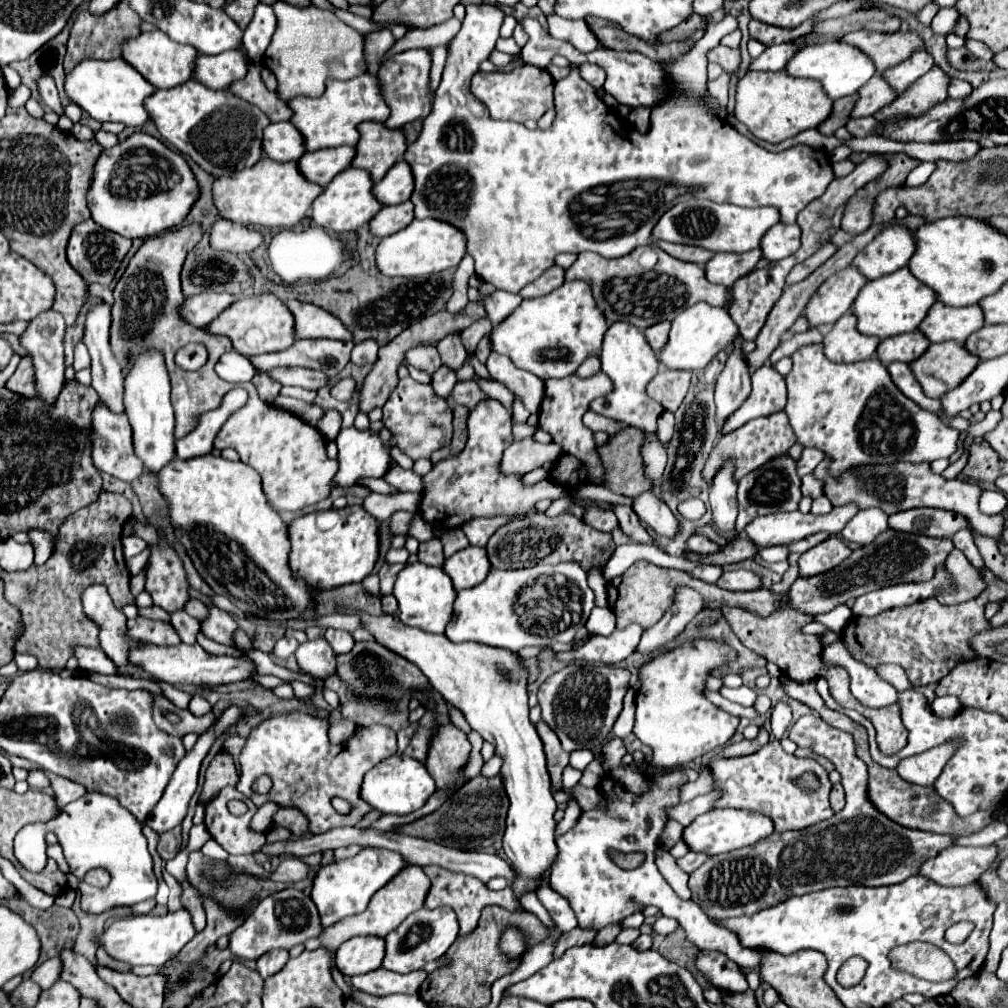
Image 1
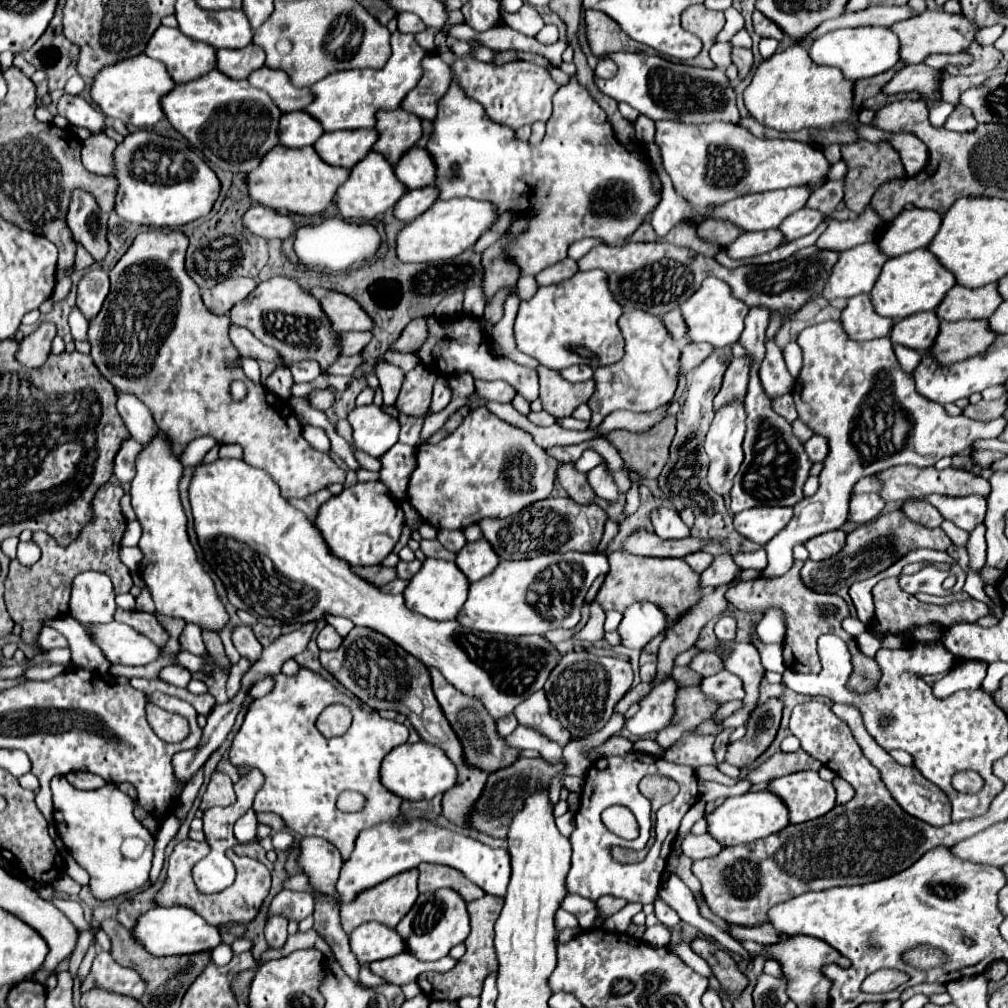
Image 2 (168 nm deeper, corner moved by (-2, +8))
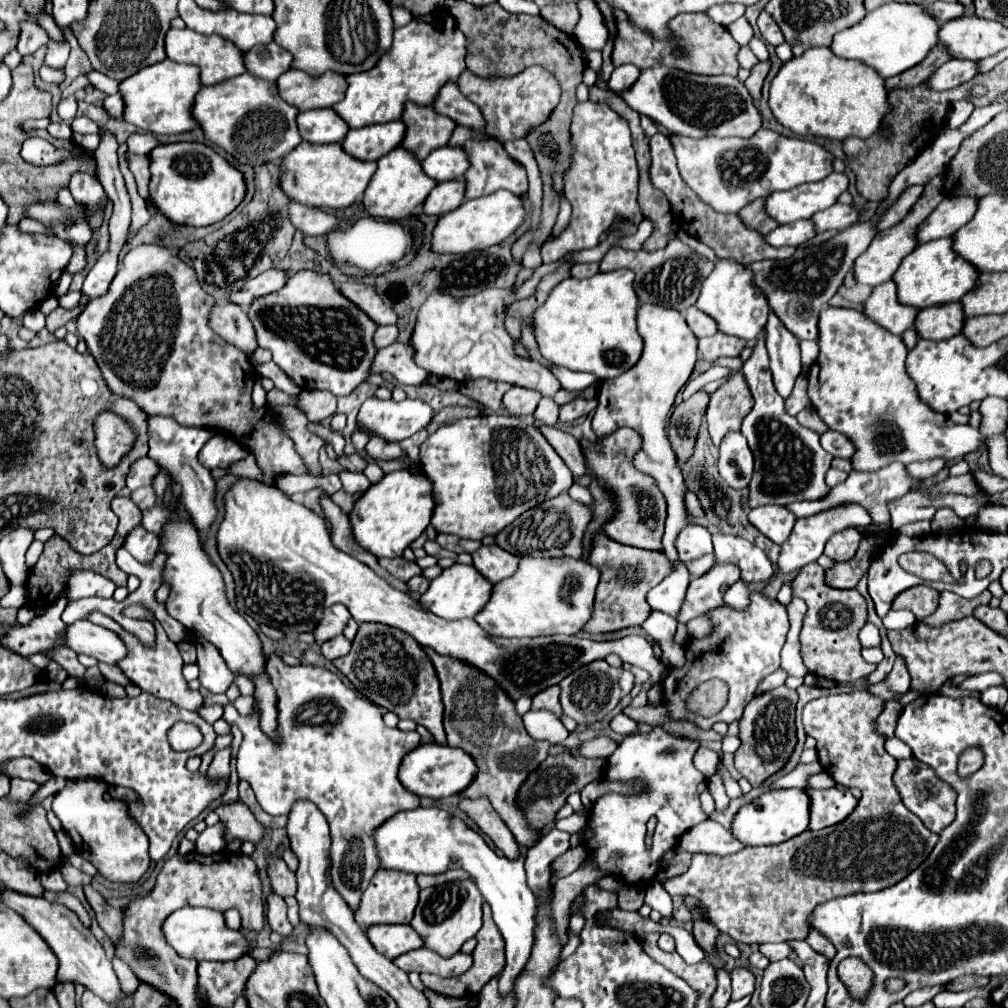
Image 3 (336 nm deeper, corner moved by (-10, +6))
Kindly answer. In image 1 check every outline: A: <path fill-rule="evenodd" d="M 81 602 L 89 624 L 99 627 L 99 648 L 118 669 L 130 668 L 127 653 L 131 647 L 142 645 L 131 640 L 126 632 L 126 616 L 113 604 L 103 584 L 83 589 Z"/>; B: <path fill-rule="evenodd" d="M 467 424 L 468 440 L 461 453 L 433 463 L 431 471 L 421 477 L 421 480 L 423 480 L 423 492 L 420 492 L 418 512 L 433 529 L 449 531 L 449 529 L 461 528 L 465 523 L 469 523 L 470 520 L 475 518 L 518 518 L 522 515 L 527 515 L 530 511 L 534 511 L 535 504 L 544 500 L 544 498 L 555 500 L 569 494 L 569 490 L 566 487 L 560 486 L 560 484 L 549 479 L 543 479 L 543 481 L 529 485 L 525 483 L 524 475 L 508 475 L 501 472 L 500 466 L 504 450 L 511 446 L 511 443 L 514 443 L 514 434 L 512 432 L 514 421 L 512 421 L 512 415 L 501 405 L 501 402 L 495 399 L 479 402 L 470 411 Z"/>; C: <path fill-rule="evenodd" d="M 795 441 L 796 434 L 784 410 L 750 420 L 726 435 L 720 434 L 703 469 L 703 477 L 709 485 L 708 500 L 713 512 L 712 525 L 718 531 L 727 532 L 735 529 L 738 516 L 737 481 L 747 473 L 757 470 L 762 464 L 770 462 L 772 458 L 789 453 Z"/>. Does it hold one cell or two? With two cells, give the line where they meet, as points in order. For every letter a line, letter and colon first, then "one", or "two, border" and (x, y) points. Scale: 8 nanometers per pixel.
A: one
B: one
C: two, border (736, 481), (733, 476), (734, 461), (728, 458), (714, 473), (710, 483)

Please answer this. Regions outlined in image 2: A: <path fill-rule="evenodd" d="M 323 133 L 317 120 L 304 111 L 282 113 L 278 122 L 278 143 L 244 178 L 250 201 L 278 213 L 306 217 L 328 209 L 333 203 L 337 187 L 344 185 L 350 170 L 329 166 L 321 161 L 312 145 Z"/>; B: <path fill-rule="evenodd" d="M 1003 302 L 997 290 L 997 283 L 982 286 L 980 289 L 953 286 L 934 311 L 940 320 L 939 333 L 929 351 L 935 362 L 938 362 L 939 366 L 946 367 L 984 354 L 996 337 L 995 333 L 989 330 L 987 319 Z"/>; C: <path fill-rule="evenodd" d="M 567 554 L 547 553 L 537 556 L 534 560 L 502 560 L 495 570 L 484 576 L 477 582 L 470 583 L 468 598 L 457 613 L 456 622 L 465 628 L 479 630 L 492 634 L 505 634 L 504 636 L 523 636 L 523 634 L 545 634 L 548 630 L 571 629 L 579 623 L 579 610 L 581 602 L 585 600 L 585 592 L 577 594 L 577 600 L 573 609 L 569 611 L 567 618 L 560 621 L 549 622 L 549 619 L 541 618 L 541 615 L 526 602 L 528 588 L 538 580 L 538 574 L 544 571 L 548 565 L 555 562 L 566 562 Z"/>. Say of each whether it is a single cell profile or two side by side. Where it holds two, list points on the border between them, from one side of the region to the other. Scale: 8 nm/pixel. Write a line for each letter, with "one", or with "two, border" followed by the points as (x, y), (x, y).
A: two, border (278, 143), (286, 147), (311, 145)
B: two, border (986, 320), (957, 319), (955, 321), (940, 321)
C: one

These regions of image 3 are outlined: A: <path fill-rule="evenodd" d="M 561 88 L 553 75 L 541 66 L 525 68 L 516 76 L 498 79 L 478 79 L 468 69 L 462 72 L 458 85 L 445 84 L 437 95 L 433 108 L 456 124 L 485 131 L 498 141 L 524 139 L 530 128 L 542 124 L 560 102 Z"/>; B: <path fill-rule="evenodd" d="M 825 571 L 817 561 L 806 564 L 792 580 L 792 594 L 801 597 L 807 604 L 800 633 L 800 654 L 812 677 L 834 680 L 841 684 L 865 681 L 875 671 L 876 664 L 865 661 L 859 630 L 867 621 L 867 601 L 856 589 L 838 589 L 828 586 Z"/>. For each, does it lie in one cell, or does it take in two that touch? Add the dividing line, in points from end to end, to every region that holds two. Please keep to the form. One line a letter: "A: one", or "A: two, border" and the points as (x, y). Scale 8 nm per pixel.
A: two, border (458, 85), (458, 89), (473, 101), (480, 110), (484, 118), (485, 130)
B: one

